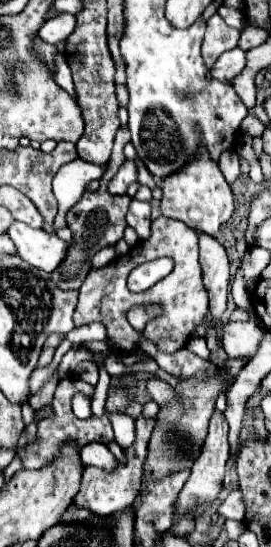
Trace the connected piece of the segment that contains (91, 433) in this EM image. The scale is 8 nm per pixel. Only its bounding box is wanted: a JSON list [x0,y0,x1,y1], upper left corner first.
[16,377,114,469]

